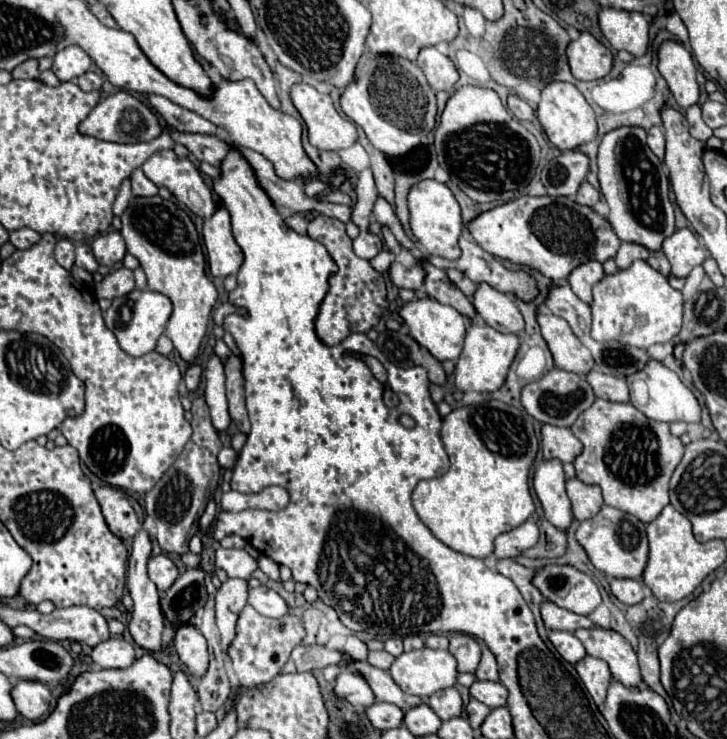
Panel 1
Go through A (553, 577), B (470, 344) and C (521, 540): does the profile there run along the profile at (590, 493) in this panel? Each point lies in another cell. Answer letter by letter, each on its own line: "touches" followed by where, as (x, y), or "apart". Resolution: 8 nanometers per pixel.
A: apart
B: apart
C: apart

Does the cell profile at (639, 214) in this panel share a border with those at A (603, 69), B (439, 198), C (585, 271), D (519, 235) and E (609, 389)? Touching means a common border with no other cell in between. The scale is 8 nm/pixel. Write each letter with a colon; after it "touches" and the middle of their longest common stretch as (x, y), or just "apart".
A: apart
B: apart
C: apart
D: touches (613, 230)
E: apart

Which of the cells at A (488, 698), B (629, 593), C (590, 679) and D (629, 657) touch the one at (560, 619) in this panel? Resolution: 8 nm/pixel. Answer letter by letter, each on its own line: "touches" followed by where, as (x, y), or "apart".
A: apart
B: apart
C: apart
D: touches (583, 627)

